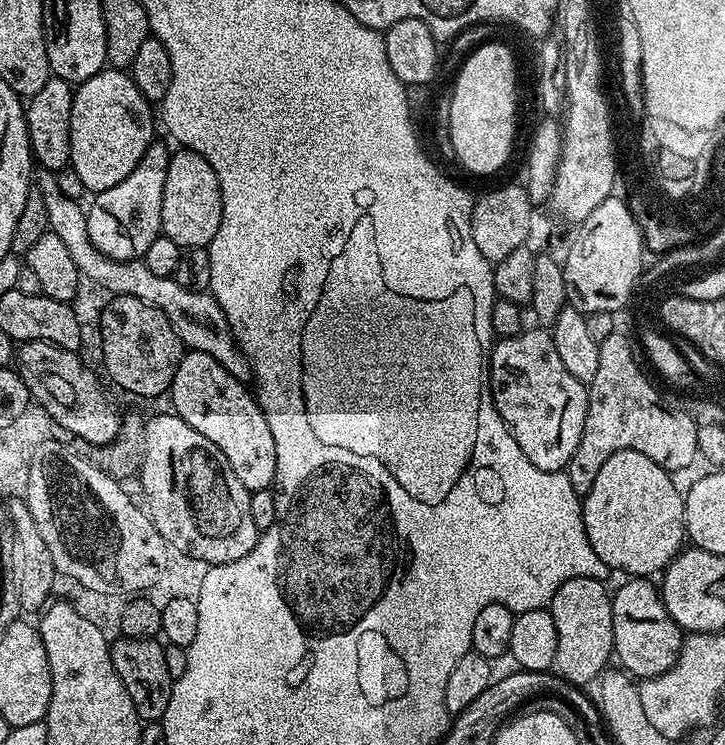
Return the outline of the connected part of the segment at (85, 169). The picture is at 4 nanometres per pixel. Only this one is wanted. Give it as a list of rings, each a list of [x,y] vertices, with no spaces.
[[[106,66],[98,74],[86,78],[75,85],[72,93],[72,109],[70,110],[70,166],[82,178],[85,189],[95,194],[102,190],[110,190],[110,186],[118,186],[134,166],[146,154],[146,150],[154,143],[152,131],[158,128],[154,119],[154,108],[148,99],[138,90],[127,71]]]

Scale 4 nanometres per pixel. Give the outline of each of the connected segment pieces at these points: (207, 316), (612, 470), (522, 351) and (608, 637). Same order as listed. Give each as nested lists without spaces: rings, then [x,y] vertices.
[[[41,171],[35,177],[34,184],[42,198],[46,198],[49,229],[58,234],[58,238],[62,238],[66,251],[74,258],[74,266],[78,266],[83,279],[98,282],[113,297],[133,296],[138,298],[138,302],[146,302],[146,306],[154,306],[162,314],[166,314],[170,326],[176,331],[176,336],[185,349],[210,354],[210,358],[214,358],[214,362],[218,362],[227,372],[234,374],[234,378],[245,382],[253,379],[252,366],[244,357],[244,351],[230,330],[230,322],[226,314],[222,314],[222,306],[218,306],[211,291],[186,290],[186,286],[178,286],[176,279],[171,276],[153,274],[143,259],[111,260],[109,256],[97,250],[94,242],[90,242],[85,205],[80,200],[72,200],[66,194],[62,194],[62,190],[58,190],[58,182],[53,173]]]
[[[618,450],[618,454],[610,454],[610,458],[606,458],[606,462],[602,466],[602,470],[598,470],[598,478],[594,478],[594,486],[590,486],[587,496],[583,497],[582,507],[584,509],[584,525],[586,526],[586,538],[590,538],[590,546],[594,550],[594,554],[598,554],[598,558],[602,558],[602,562],[606,562],[606,566],[610,570],[616,568],[620,572],[628,572],[632,578],[652,578],[663,573],[668,567],[668,563],[678,555],[685,547],[686,533],[684,531],[684,498],[681,489],[676,489],[673,473],[667,468],[658,466],[658,462],[654,462],[650,458],[646,458],[646,454],[638,454],[638,450]]]
[[[532,326],[521,330],[516,336],[505,336],[497,339],[492,345],[492,354],[488,357],[488,381],[492,383],[492,401],[510,434],[514,434],[514,442],[522,446],[522,454],[538,466],[538,470],[562,472],[567,469],[570,458],[574,458],[574,450],[578,450],[578,442],[582,438],[582,426],[586,422],[588,409],[588,389],[570,370],[566,370],[558,349],[554,347],[551,331],[540,326]]]
[[[570,578],[552,597],[550,611],[558,630],[555,675],[572,684],[599,681],[614,656],[614,618],[610,588],[600,578]]]

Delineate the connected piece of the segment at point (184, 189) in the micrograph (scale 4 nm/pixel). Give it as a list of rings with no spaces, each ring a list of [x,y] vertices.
[[[177,147],[169,155],[166,166],[166,186],[162,190],[162,218],[160,231],[170,238],[181,250],[185,248],[207,248],[208,243],[218,234],[218,225],[222,222],[222,190],[218,186],[218,174],[214,174],[214,166],[189,148]]]

